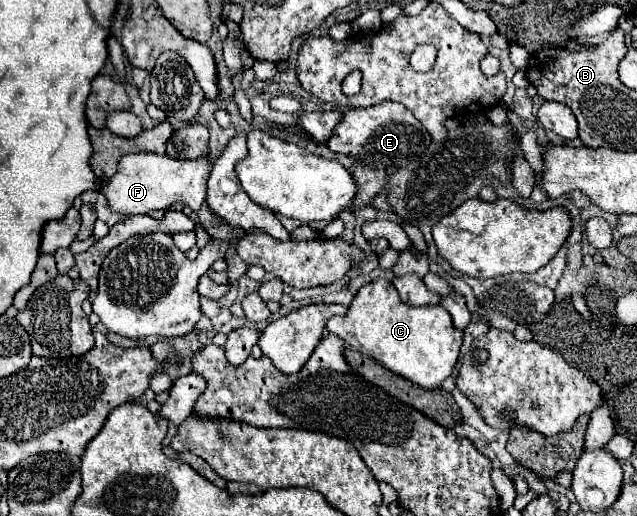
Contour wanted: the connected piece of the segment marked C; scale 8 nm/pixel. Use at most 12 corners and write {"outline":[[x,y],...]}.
{"outline":[[390,280],[326,322],[348,348],[426,390],[462,332],[442,306],[406,306]]}

